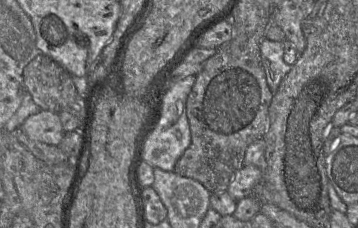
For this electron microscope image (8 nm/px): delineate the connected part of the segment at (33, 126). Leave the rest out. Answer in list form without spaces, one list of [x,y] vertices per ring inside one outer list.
[[[41,110],[25,119],[20,128],[35,141],[58,146],[65,135],[58,114]]]

